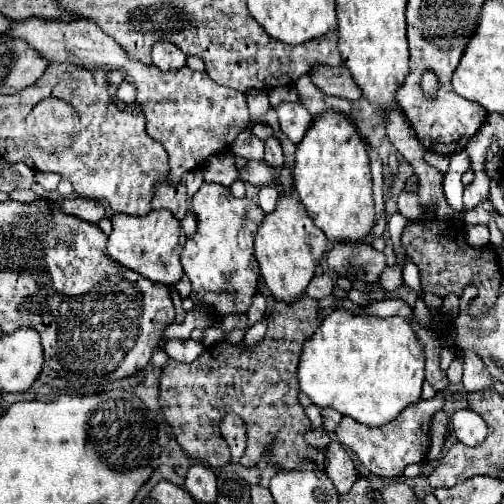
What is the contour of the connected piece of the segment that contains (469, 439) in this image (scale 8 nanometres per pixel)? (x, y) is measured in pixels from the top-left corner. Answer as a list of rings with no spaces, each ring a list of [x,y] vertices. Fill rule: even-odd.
[[[459,409],[451,417],[453,431],[457,439],[465,445],[481,445],[481,441],[487,437],[487,425],[485,421],[471,409]]]

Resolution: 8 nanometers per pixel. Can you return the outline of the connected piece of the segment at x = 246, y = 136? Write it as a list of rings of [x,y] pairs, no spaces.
[[[245,129],[239,133],[239,137],[231,145],[233,153],[239,157],[245,157],[247,161],[251,159],[263,159],[263,141],[255,137],[251,129]]]

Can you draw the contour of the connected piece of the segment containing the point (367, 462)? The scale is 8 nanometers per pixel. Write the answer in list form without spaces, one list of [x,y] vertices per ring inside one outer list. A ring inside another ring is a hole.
[[[439,391],[439,395],[435,395],[433,399],[425,401],[417,401],[415,405],[409,405],[407,409],[403,409],[403,413],[399,413],[399,417],[395,417],[395,421],[383,425],[383,427],[367,427],[357,423],[355,419],[343,417],[339,427],[335,429],[335,435],[339,439],[339,443],[347,449],[351,449],[357,459],[373,473],[379,477],[387,477],[387,479],[397,479],[403,475],[403,469],[409,463],[421,463],[427,457],[431,439],[429,439],[429,425],[431,425],[431,417],[435,411],[443,409],[443,401],[445,401],[445,393]]]

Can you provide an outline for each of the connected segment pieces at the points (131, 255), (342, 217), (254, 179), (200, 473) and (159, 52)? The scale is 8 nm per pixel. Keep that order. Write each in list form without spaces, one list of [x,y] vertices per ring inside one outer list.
[[[157,209],[141,217],[127,217],[127,213],[113,213],[111,223],[113,231],[109,235],[107,251],[117,263],[137,271],[149,281],[163,285],[175,285],[183,277],[179,253],[183,251],[187,237],[181,233],[181,221],[177,217],[171,217],[167,209]]]
[[[333,109],[315,115],[305,137],[297,143],[293,187],[315,225],[331,241],[361,241],[375,225],[367,149],[353,119]]]
[[[251,161],[245,167],[245,171],[239,173],[239,179],[241,181],[249,181],[249,183],[261,187],[261,185],[273,185],[273,183],[277,183],[275,175],[277,175],[277,169],[271,167],[269,163],[265,163],[265,161]]]
[[[191,465],[185,475],[185,487],[199,503],[215,503],[217,483],[215,473],[205,465]]]
[[[157,41],[153,45],[153,65],[157,65],[163,71],[175,71],[185,65],[185,55],[177,45],[171,45],[167,41]]]

